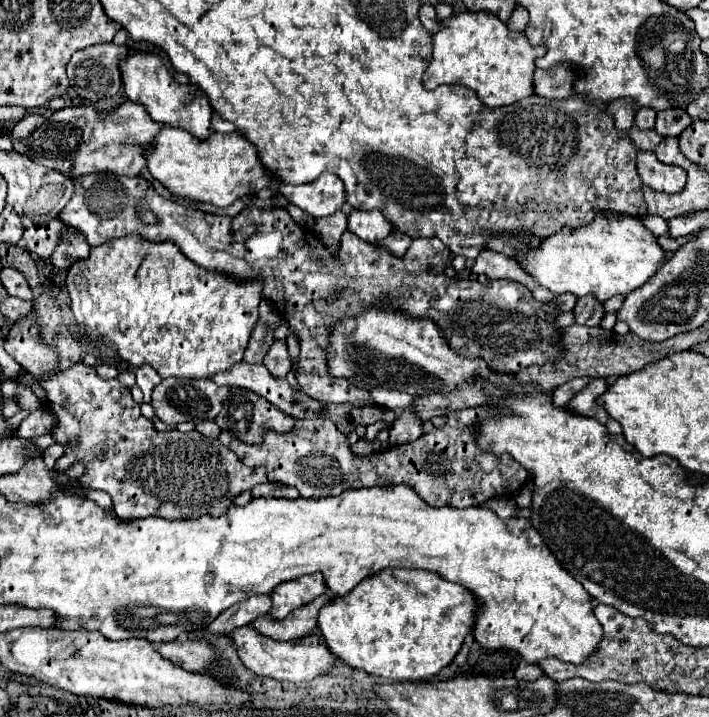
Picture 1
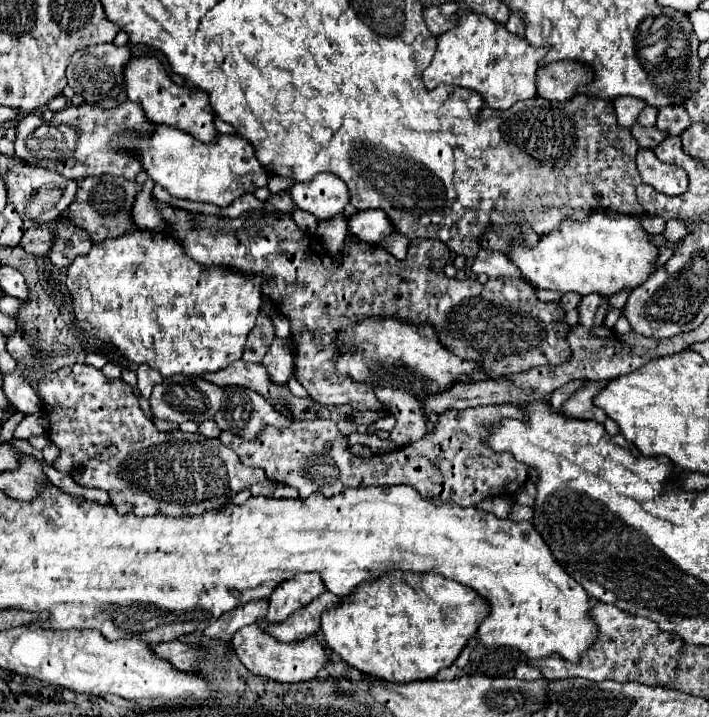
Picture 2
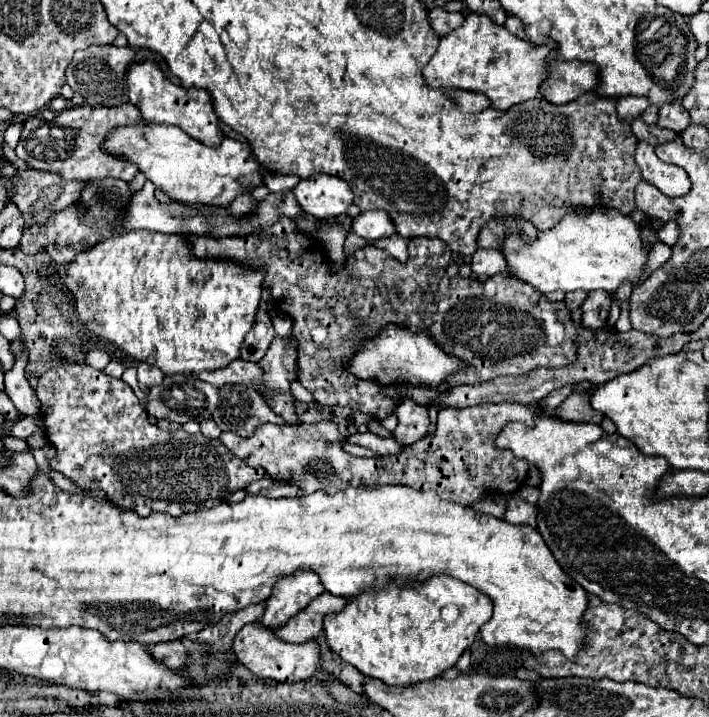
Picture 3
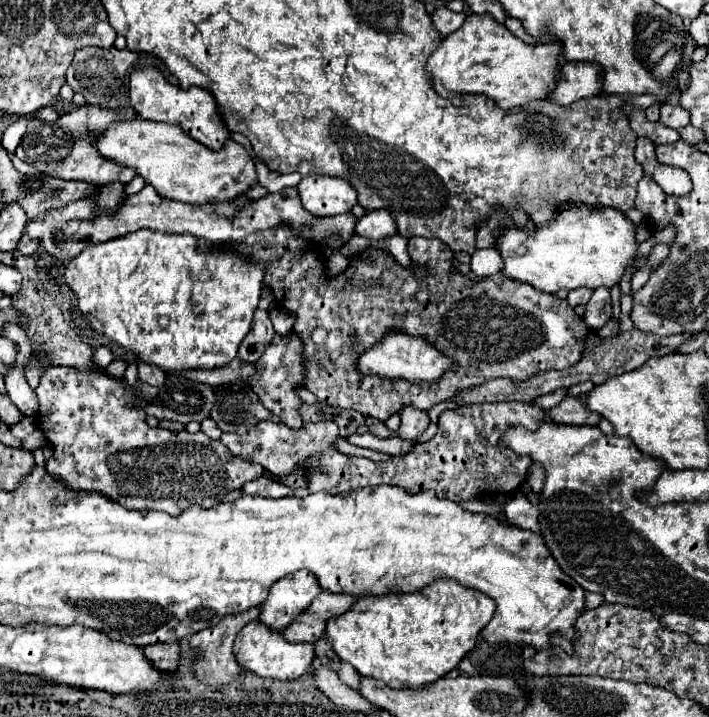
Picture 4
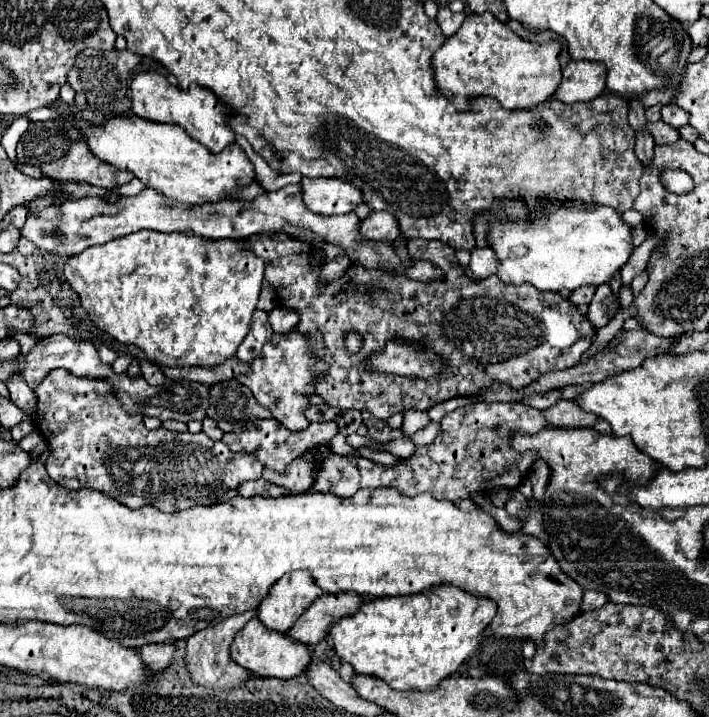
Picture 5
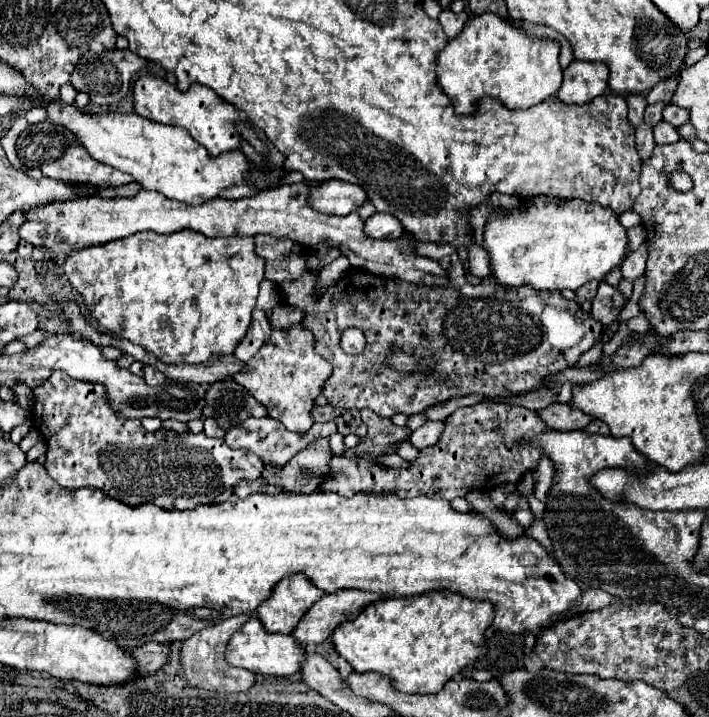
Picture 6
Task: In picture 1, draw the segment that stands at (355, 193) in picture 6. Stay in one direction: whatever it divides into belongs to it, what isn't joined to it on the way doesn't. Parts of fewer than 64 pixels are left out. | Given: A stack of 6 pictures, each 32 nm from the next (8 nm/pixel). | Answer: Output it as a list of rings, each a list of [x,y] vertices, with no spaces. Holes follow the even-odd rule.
[[[320,174],[314,182],[308,184],[284,184],[278,194],[288,196],[294,206],[312,214],[314,218],[332,216],[346,202],[344,182],[336,174]]]

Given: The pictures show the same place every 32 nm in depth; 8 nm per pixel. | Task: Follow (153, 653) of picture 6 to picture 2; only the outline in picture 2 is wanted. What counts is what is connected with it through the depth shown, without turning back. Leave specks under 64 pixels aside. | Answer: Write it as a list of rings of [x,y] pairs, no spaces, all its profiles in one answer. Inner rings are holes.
[[[180,640],[156,644],[156,646],[152,646],[152,650],[154,650],[154,654],[156,654],[158,658],[170,662],[172,668],[182,670],[182,672],[192,672],[194,666],[196,666],[198,656],[202,654],[202,650],[190,648],[190,646],[186,646],[184,642],[180,642]]]

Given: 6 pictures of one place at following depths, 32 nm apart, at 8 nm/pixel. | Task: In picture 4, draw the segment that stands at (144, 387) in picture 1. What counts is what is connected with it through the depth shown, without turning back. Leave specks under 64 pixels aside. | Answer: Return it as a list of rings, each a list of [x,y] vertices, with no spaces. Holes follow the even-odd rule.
[[[138,360],[138,372],[140,372],[138,378],[144,380],[144,382],[148,382],[150,386],[160,386],[166,380],[166,374],[160,368],[156,368],[154,364],[146,364],[142,360]]]

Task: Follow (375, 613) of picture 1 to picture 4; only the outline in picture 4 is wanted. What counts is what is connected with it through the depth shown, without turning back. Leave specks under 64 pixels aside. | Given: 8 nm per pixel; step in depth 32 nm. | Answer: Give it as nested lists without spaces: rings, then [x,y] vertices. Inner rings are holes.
[[[436,580],[428,588],[410,594],[384,594],[384,596],[360,596],[352,610],[344,616],[330,620],[326,636],[332,642],[334,652],[340,660],[350,662],[362,676],[372,676],[386,682],[392,688],[424,688],[434,684],[438,678],[446,676],[458,668],[460,660],[472,652],[476,636],[492,620],[496,604],[464,586],[454,584],[454,580]]]

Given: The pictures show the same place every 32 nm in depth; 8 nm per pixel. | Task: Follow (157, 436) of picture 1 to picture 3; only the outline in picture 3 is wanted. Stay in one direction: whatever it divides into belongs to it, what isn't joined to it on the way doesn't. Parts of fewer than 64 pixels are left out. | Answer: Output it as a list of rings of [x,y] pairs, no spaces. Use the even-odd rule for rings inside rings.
[[[72,364],[72,366],[56,366],[56,368],[50,368],[48,372],[44,372],[40,376],[40,382],[38,382],[38,388],[36,388],[36,396],[40,400],[40,416],[44,418],[44,434],[48,438],[48,442],[56,448],[56,456],[48,462],[52,470],[64,474],[68,480],[72,480],[78,488],[82,490],[102,490],[106,492],[108,500],[118,504],[120,508],[124,510],[134,510],[138,512],[140,516],[148,516],[150,512],[166,512],[170,516],[180,516],[188,510],[196,510],[196,508],[212,508],[220,502],[224,502],[224,498],[236,490],[242,490],[246,488],[248,482],[254,482],[254,480],[260,480],[264,478],[264,468],[252,468],[248,466],[246,462],[242,462],[238,456],[234,456],[220,440],[212,440],[212,438],[206,438],[204,434],[188,434],[184,430],[160,430],[158,426],[152,426],[148,422],[148,416],[146,416],[146,410],[140,406],[136,394],[132,392],[132,388],[124,382],[124,380],[116,380],[116,378],[110,378],[106,376],[102,370],[96,370],[92,366],[80,366],[80,364]]]

